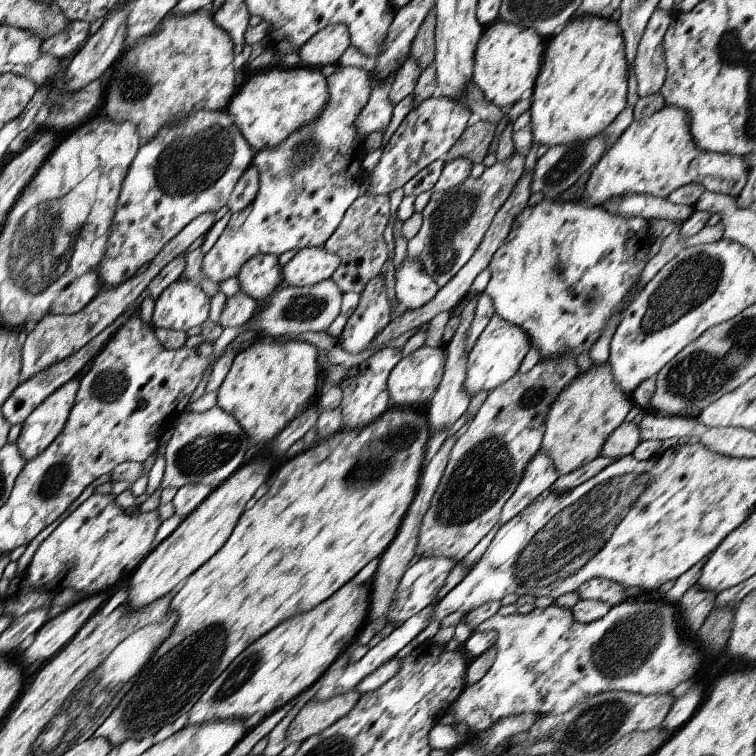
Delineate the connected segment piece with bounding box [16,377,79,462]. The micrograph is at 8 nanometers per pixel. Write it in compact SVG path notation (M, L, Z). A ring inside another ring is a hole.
M79 379L60 385L44 399L22 423L17 445L27 460L39 455L60 434L75 403Z

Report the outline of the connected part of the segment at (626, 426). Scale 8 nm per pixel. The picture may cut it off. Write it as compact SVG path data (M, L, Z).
M622 422L612 432L607 441L602 445L600 455L619 459L632 455L634 449L642 442L638 425L630 422Z

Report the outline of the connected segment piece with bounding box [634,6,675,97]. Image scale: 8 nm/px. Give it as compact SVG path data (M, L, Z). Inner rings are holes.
M656 7L646 23L635 56L637 93L640 97L656 94L664 84L667 68L663 38L675 13Z

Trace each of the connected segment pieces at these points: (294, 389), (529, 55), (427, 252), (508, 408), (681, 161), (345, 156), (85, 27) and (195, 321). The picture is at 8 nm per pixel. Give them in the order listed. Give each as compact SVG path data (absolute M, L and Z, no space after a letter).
M258 335L251 345L234 357L228 374L217 390L217 405L224 412L234 416L246 434L253 438L255 444L266 447L274 436L276 438L293 420L292 418L300 406L305 406L304 410L306 410L314 402L316 382L318 382L320 372L319 356L318 348L306 341L288 337L279 340Z
M502 20L494 21L491 25L487 25L484 28L484 32L478 41L472 82L481 88L484 96L490 102L505 110L510 107L510 105L514 105L518 100L524 98L523 95L526 90L533 90L541 69L546 45L547 40L541 38L539 34L532 29L510 24Z
M514 151L505 161L496 161L479 178L471 175L464 182L446 191L432 190L428 204L421 212L423 223L419 234L408 244L407 256L416 258L440 288L470 260L482 242L497 210L510 196L512 189L524 173L523 154Z
M562 355L560 358L540 360L526 373L516 373L505 383L489 392L486 400L472 420L468 430L452 447L449 459L432 497L429 509L422 519L415 554L420 558L447 558L462 561L492 527L499 522L504 503L514 494L526 464L541 449L548 411L557 396L579 374L576 358Z
M665 104L651 116L633 120L593 166L578 200L601 206L618 195L645 194L664 199L691 182L702 184L706 191L737 198L748 175L749 165L741 156L699 149L693 141L689 112Z
M340 67L326 77L328 100L323 111L309 123L289 134L280 144L271 149L262 149L253 155L253 164L259 172L259 189L256 198L248 206L235 212L211 250L204 255L202 270L216 283L228 277L236 277L240 267L254 255L282 253L292 249L322 247L340 226L348 207L360 196L367 178L362 170L366 156L364 140L355 127L356 119L368 104L371 95L371 80L365 68Z
M73 21L54 36L47 38L42 43L41 51L61 60L72 58L90 36L90 27L86 21Z
M185 278L171 283L155 300L151 322L155 327L185 332L203 326L209 318L210 298L196 282Z

